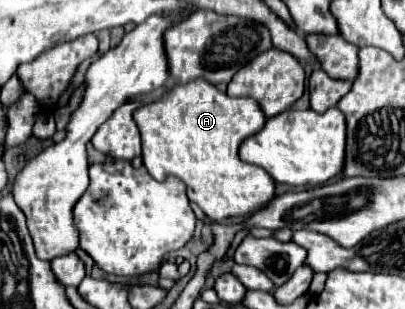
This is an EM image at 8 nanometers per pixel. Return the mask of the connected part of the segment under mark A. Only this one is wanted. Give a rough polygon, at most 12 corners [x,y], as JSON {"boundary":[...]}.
{"boundary":[[195,79],[135,111],[143,165],[211,221],[275,199],[249,97]]}

